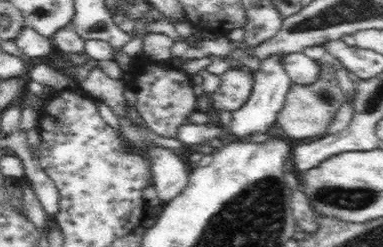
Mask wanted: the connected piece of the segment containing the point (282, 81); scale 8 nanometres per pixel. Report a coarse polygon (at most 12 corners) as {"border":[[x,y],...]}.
{"border":[[282,54],[261,61],[246,103],[232,112],[231,141],[267,134],[292,84]]}

